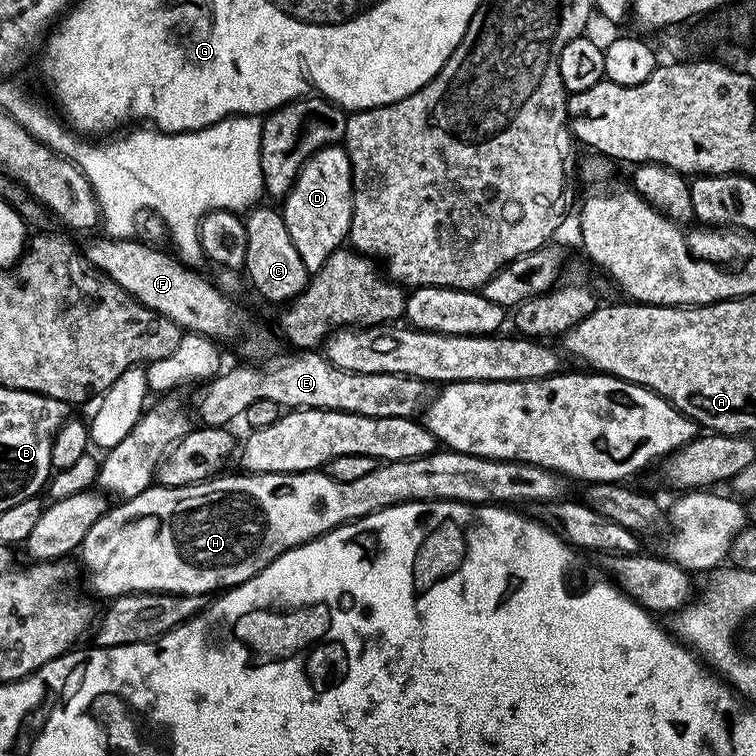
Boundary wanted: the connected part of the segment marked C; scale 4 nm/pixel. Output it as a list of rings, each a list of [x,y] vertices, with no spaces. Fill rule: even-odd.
[[[256,206],[247,213],[246,226],[246,262],[243,271],[248,272],[256,292],[264,300],[277,306],[287,305],[304,292],[310,283],[310,274],[306,266],[302,266],[302,258],[298,250],[294,250],[294,242],[290,242],[290,230],[286,230],[286,222],[279,211],[265,206]]]

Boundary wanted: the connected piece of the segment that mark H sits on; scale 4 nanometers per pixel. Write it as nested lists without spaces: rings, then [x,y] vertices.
[[[437,450],[413,460],[384,462],[354,482],[335,481],[324,470],[228,475],[217,474],[201,484],[177,488],[151,486],[132,499],[113,503],[90,527],[78,549],[89,586],[107,598],[124,596],[127,592],[169,592],[179,596],[207,597],[208,592],[216,594],[254,578],[286,550],[317,540],[338,526],[395,504],[411,500],[460,500],[463,504],[520,506],[516,504],[526,502],[535,506],[563,500],[569,495],[569,481],[549,468],[521,460],[491,460],[451,450]]]

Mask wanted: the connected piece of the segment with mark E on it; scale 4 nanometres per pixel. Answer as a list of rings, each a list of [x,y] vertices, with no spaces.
[[[301,350],[272,361],[264,368],[238,366],[214,376],[204,387],[198,402],[199,420],[205,427],[225,427],[234,418],[239,419],[248,406],[258,400],[276,402],[286,410],[298,408],[324,408],[332,411],[356,412],[366,417],[413,417],[425,394],[427,383],[412,376],[390,374],[358,374],[343,371],[329,363],[326,356],[316,350]]]

